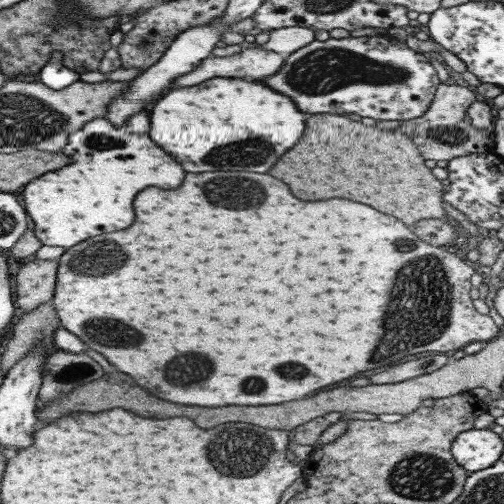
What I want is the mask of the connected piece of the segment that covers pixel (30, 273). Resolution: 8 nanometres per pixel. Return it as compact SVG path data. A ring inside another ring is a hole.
M33 259L15 274L15 302L23 312L47 303L54 293L57 259Z

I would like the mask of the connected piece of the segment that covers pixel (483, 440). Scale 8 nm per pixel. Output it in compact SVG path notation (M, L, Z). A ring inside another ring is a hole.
M489 428L469 429L455 436L450 446L458 466L468 473L483 471L491 467L500 457L503 442Z

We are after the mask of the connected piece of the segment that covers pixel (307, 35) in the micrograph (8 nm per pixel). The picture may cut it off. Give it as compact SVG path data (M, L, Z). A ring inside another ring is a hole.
M297 25L269 30L267 42L256 44L255 47L288 55L299 48L303 48L303 46L313 42L313 40L315 38L311 29Z

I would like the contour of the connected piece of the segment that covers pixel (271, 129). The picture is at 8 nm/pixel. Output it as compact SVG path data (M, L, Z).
M205 80L191 88L171 90L159 98L149 114L149 138L173 156L185 172L215 172L215 170L249 170L267 172L275 158L289 150L303 132L303 120L307 114L299 112L291 100L265 88L259 82L243 80Z

